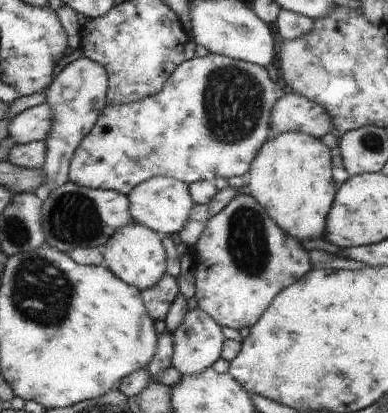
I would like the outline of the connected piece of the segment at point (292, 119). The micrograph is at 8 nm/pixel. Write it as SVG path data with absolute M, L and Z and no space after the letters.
M292 93L278 95L278 101L270 109L268 119L270 137L284 131L298 131L320 138L330 133L330 129L334 129L328 113L320 105L312 103L302 95Z

